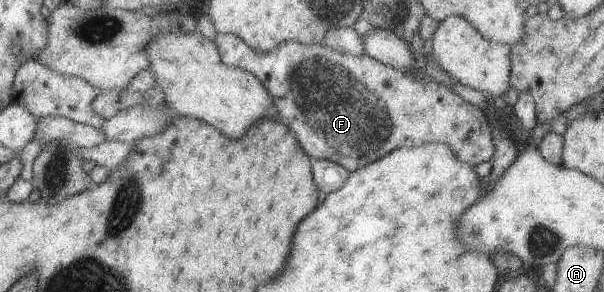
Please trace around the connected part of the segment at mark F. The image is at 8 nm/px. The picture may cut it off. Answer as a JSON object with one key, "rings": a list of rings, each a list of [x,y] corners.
{"rings":[[[216,33],[212,42],[226,66],[244,69],[260,81],[272,99],[277,117],[287,124],[295,141],[311,159],[329,160],[352,172],[397,148],[412,148],[421,144],[445,144],[459,161],[472,167],[489,161],[494,154],[486,115],[477,106],[455,94],[449,86],[425,76],[423,69],[397,69],[367,54],[342,54],[322,43],[305,45],[287,40],[263,53],[251,49],[233,34]]]}

